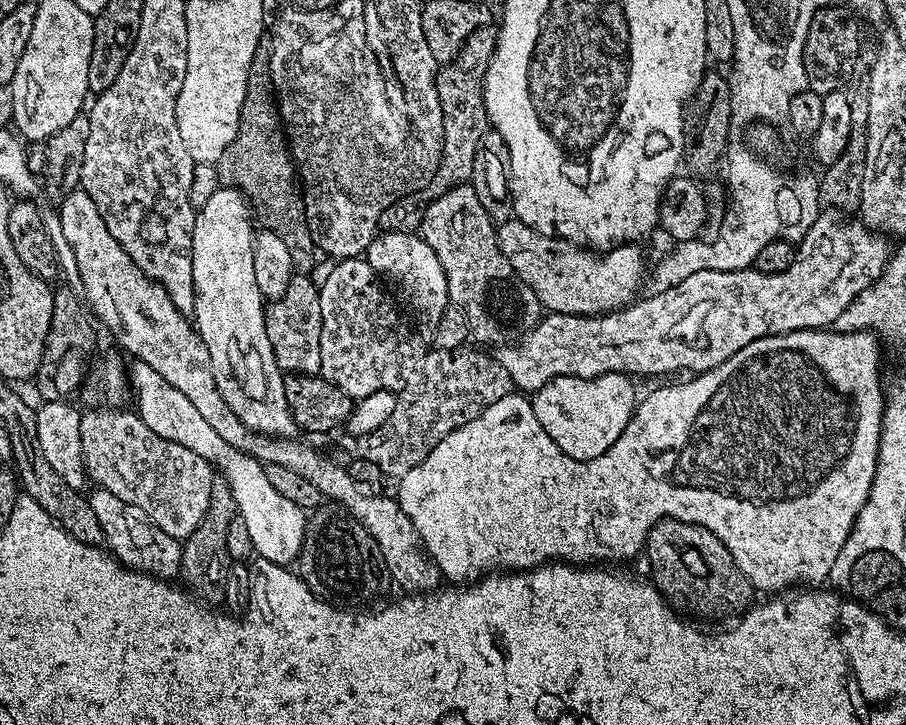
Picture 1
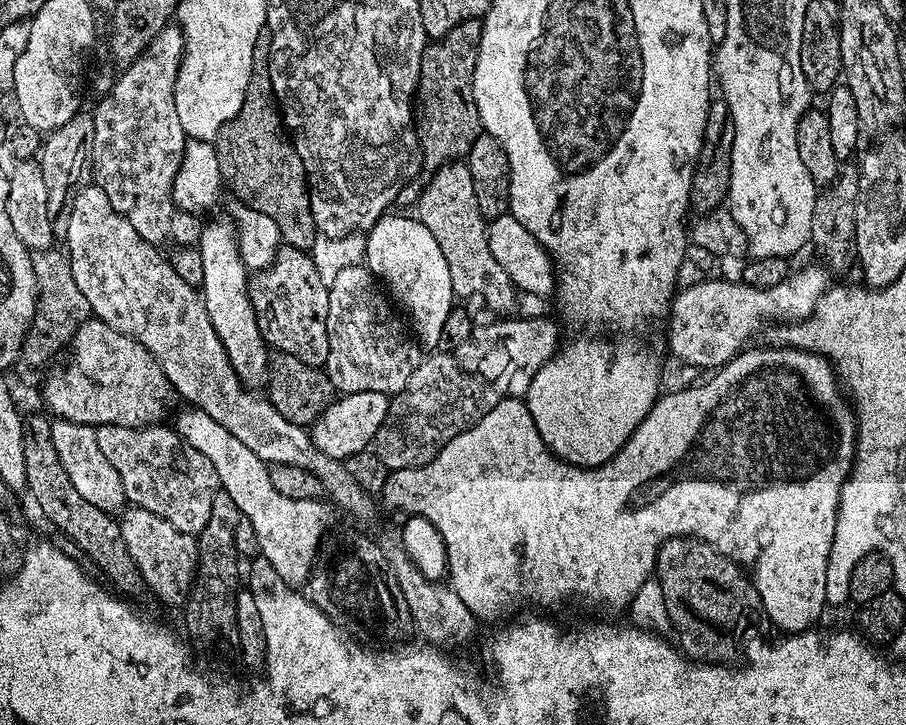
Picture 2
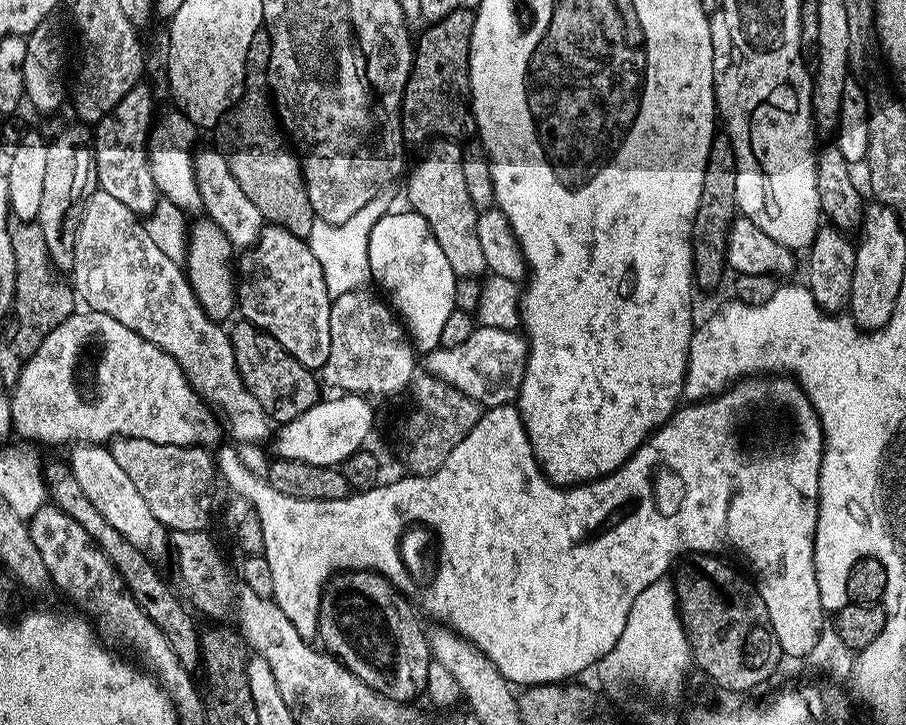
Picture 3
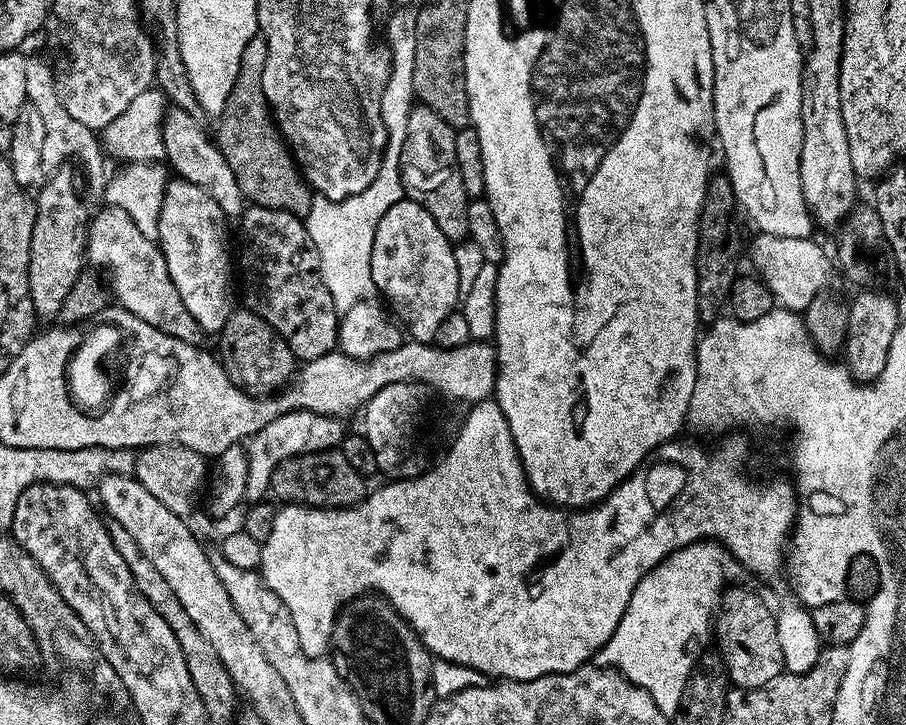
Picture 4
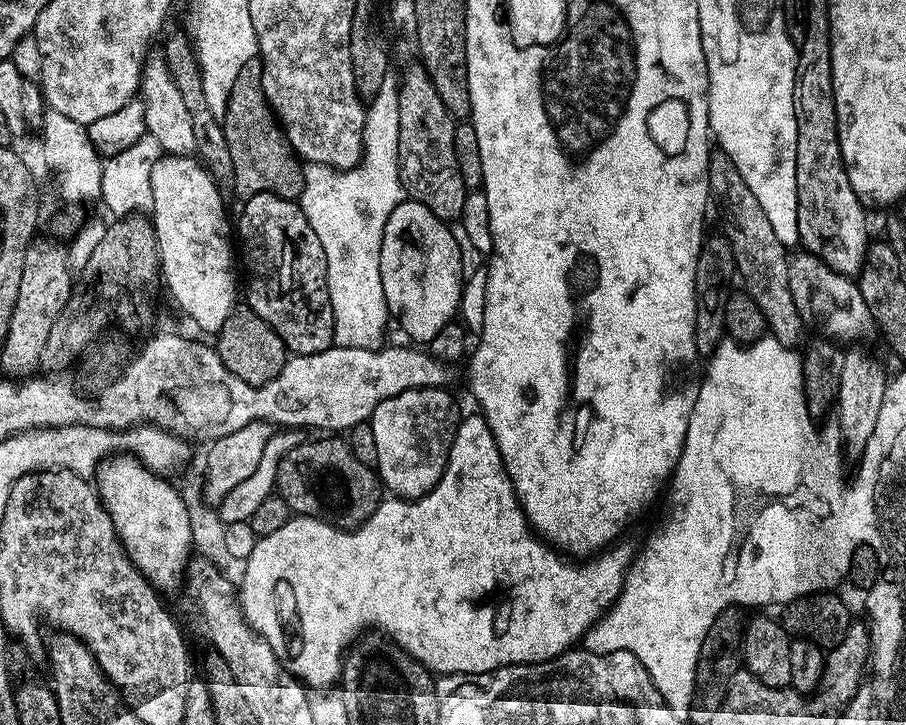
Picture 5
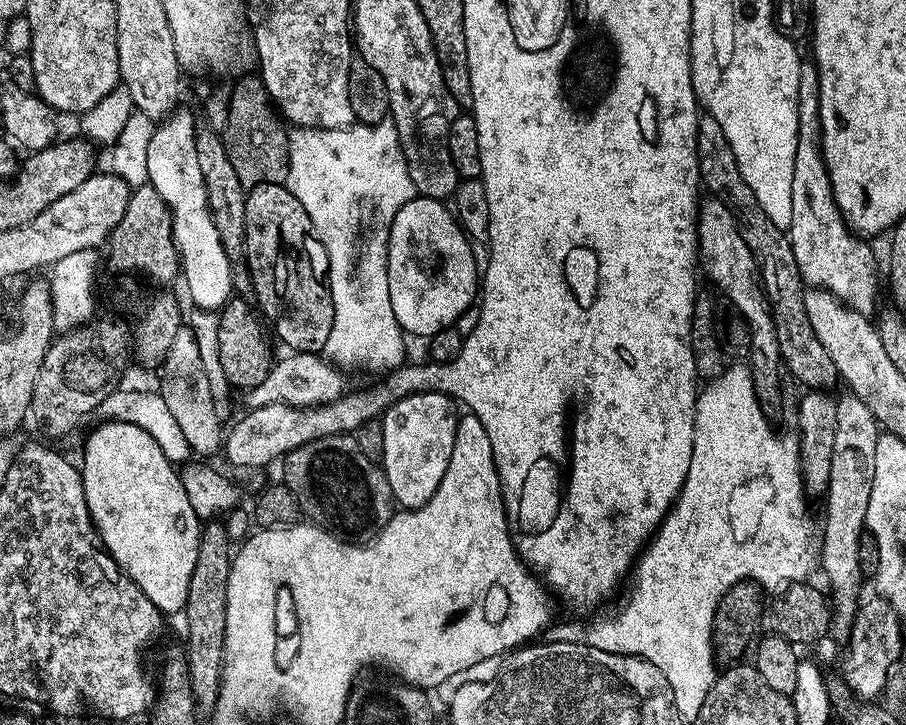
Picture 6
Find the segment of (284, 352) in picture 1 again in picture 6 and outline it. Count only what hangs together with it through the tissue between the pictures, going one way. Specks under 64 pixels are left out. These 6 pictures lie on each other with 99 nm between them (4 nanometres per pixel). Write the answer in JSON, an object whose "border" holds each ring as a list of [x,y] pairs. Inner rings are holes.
{"border":[[[259,184],[247,189],[244,259],[248,261],[248,272],[252,275],[255,303],[270,328],[272,323],[277,338],[288,347],[285,349],[323,353],[326,338],[330,338],[330,326],[334,326],[334,302],[332,290],[328,287],[328,255],[312,230],[302,202],[298,202],[284,184]]]}

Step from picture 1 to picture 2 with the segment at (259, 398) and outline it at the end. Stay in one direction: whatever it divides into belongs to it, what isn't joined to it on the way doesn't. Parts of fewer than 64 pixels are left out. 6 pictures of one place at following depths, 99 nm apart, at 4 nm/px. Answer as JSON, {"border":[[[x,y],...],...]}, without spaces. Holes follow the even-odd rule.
{"border":[[[224,218],[210,221],[200,232],[198,249],[202,258],[202,278],[204,279],[202,299],[206,310],[210,314],[210,322],[222,342],[222,346],[226,350],[228,361],[231,362],[232,368],[235,370],[241,384],[245,386],[256,386],[252,384],[263,385],[268,374],[270,349],[265,344],[262,334],[258,330],[258,322],[254,318],[254,308],[248,297],[248,277],[250,273],[245,268],[242,258],[238,254],[236,237],[231,223]]]}

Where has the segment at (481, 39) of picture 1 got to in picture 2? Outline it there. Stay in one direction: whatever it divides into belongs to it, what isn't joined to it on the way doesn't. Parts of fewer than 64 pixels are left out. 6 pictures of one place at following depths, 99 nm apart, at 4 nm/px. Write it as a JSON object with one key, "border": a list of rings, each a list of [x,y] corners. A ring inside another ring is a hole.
{"border":[[[480,20],[458,22],[458,26],[450,30],[450,34],[431,41],[422,54],[415,95],[418,115],[415,117],[414,127],[416,139],[420,141],[425,169],[435,170],[467,157],[470,146],[482,134],[478,106],[472,93],[472,79],[483,29],[484,25]]]}

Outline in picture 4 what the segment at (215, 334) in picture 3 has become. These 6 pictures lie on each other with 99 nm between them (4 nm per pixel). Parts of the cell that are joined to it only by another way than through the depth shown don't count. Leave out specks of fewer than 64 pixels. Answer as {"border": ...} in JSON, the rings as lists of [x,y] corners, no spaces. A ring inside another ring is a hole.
{"border":[[[109,206],[102,208],[90,220],[86,245],[87,263],[97,264],[108,271],[112,279],[110,292],[119,307],[174,338],[196,344],[202,336],[200,327],[198,322],[194,322],[190,310],[186,310],[182,294],[174,290],[174,282],[170,278],[170,270],[166,270],[166,258],[160,252],[159,243],[146,238],[124,210]]]}

